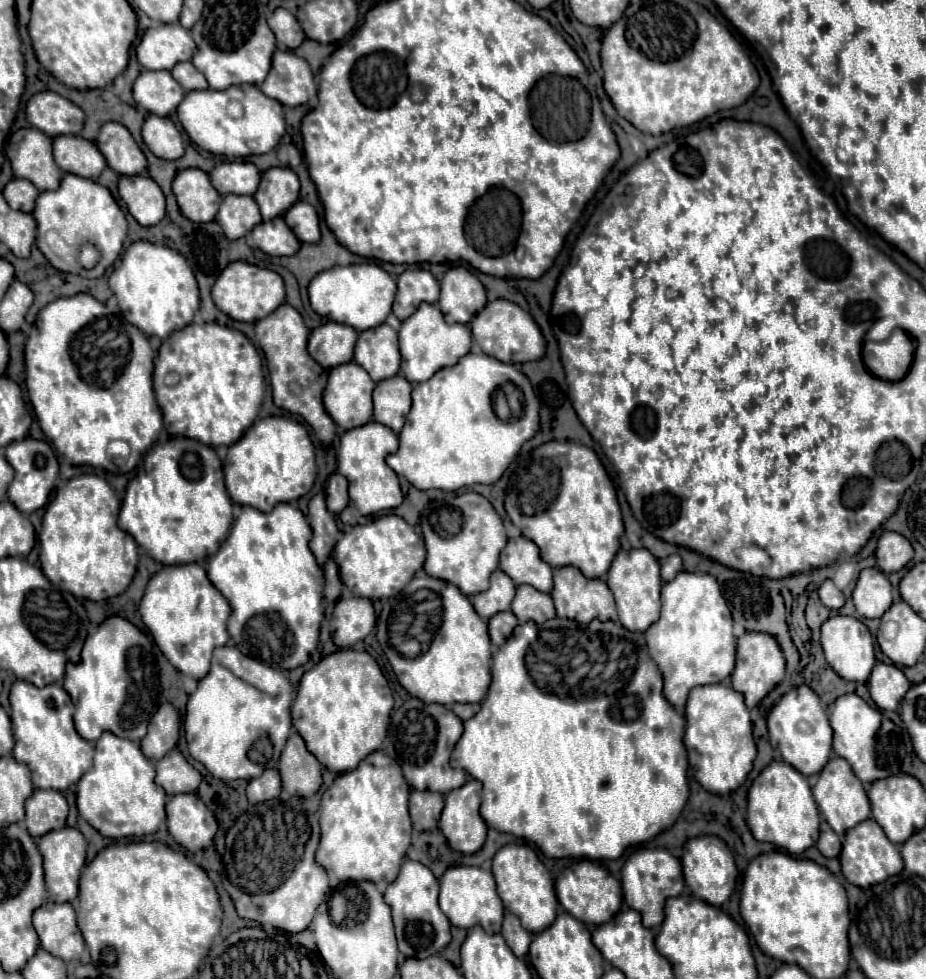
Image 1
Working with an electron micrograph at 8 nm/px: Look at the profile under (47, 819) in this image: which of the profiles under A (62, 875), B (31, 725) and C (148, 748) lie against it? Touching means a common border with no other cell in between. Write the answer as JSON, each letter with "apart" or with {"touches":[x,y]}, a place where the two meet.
{"A":{"touches":[51,831]},"B":{"touches":[50,789]},"C":"apart"}

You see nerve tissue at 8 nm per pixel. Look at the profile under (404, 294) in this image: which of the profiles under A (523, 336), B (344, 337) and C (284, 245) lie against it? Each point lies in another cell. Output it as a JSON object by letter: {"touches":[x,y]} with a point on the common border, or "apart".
{"A":"apart","B":"apart","C":"apart"}

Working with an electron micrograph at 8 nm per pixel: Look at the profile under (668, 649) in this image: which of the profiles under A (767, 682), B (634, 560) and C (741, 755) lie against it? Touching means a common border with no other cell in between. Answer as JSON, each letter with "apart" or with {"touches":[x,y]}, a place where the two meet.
{"A":{"touches":[735,658]},"B":{"touches":[660,609]},"C":{"touches":[696,686]}}

